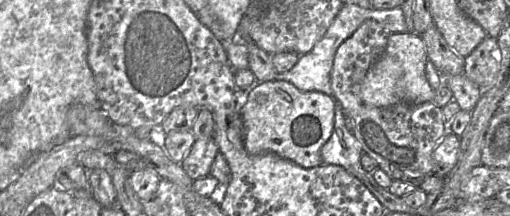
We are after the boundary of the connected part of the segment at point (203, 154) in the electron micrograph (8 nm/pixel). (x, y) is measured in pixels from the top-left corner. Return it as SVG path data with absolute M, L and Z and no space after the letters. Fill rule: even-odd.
M213 136L196 139L181 161L181 167L192 180L206 177L218 152Z

